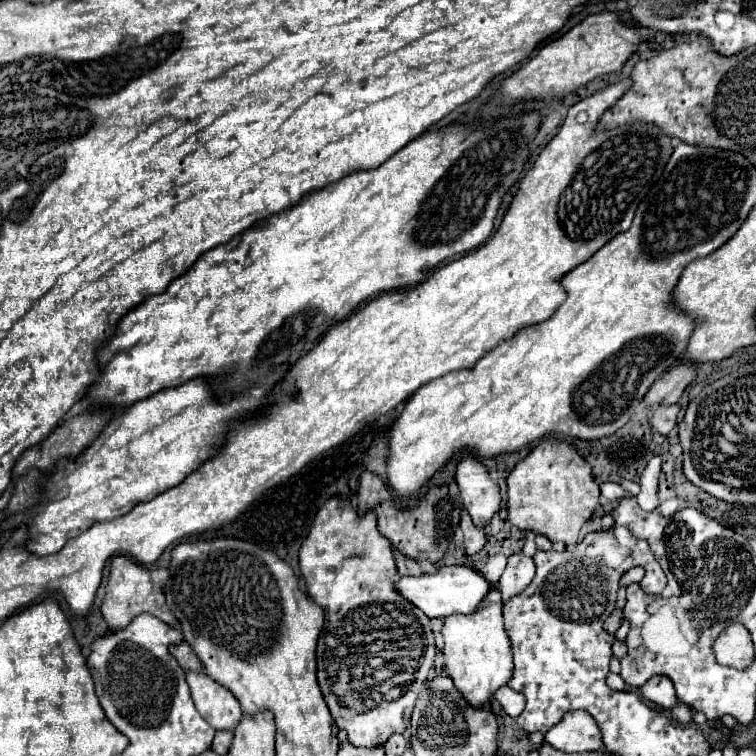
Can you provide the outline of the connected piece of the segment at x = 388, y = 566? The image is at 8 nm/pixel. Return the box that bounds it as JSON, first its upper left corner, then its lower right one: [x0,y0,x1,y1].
[300,497,436,747]

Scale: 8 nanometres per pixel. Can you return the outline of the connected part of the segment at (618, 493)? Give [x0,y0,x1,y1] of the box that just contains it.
[600,483,632,501]

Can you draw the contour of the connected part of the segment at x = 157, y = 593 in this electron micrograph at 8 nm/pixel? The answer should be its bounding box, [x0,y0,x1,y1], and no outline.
[100,555,178,631]

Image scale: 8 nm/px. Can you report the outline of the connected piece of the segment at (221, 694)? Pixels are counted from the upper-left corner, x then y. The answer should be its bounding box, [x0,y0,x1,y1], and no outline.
[186,671,242,729]

